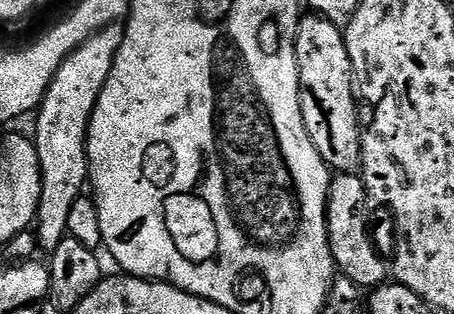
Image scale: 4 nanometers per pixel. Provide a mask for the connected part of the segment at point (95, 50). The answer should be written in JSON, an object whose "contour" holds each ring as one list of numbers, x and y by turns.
{"contour":[[107,25,78,46,63,61,47,88,36,112,35,156,42,173,36,213,38,248,49,255,68,236,70,208,86,188,90,173,87,163,87,129,96,101,108,81,115,53,123,42,124,26]]}

